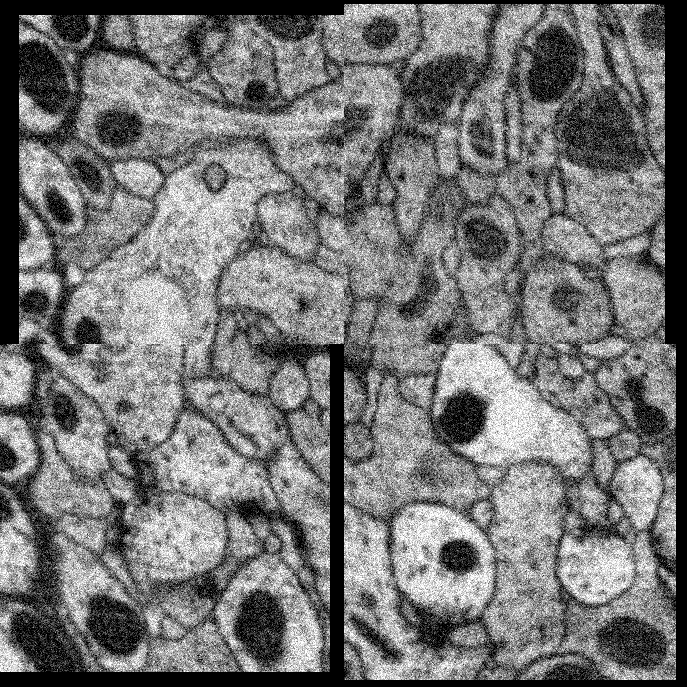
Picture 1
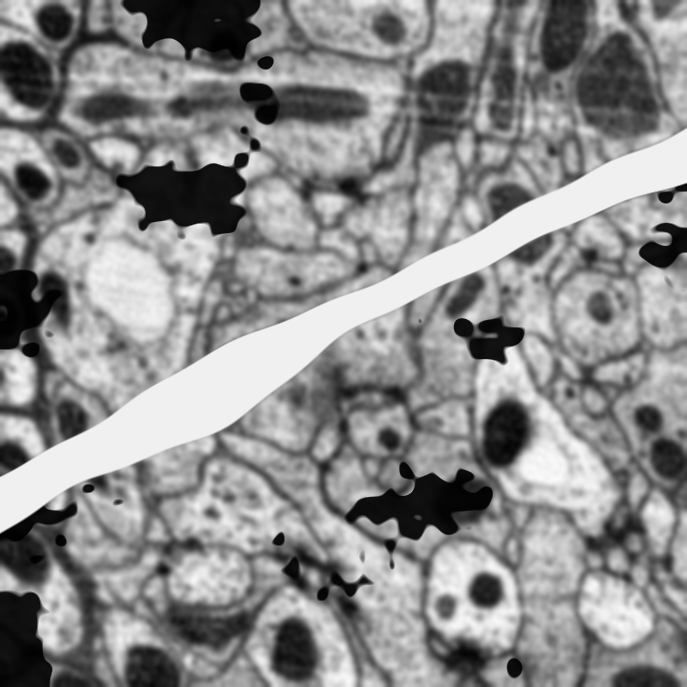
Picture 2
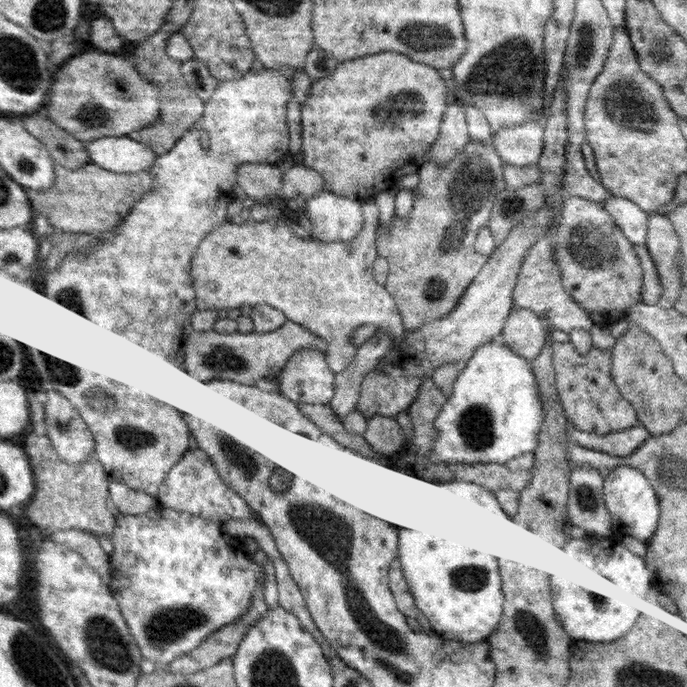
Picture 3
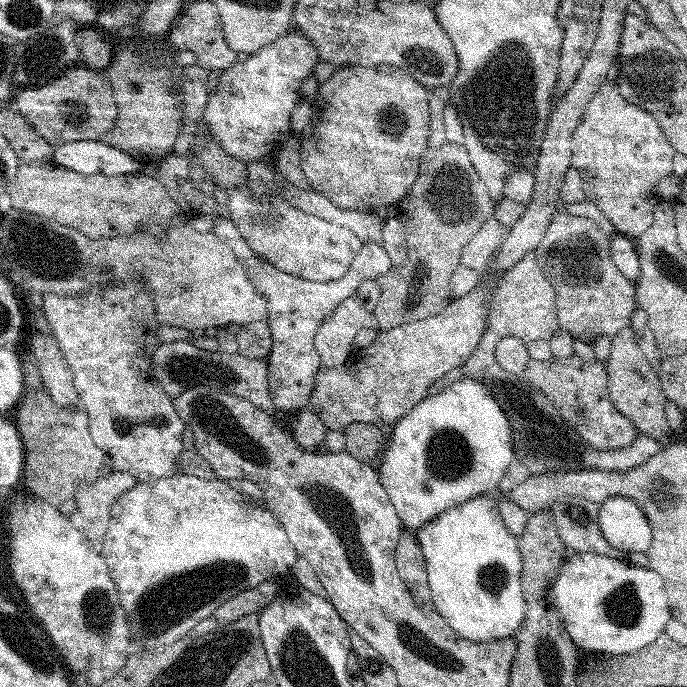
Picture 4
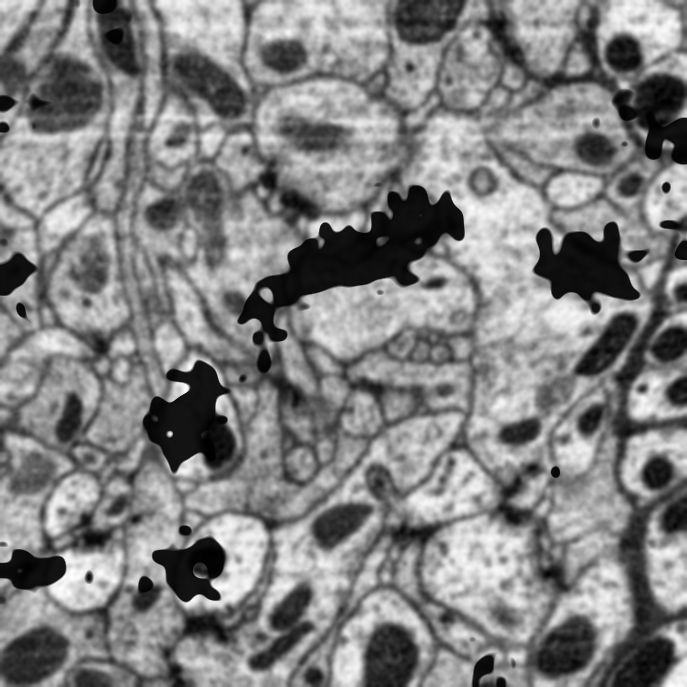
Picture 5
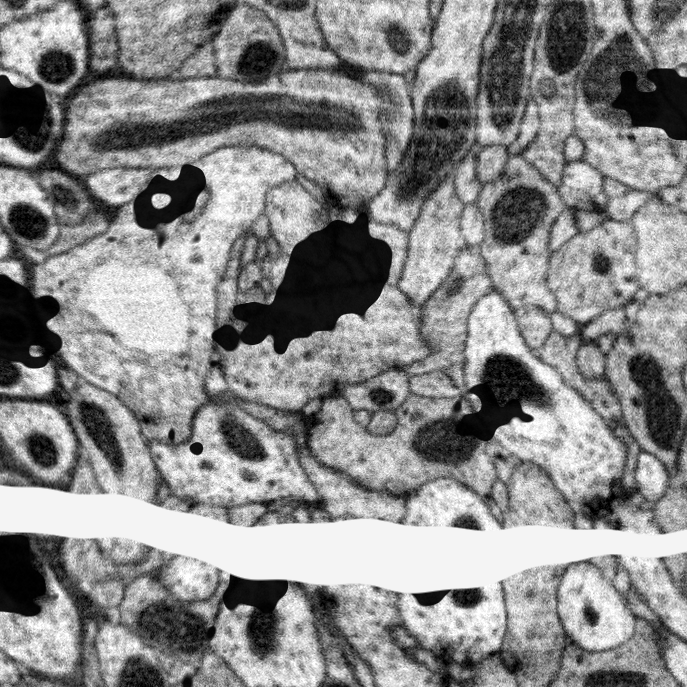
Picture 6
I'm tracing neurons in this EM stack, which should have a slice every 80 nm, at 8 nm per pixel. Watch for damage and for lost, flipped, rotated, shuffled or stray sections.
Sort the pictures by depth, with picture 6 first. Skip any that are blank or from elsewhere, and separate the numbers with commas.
6, 2, 1, 5, 3, 4

